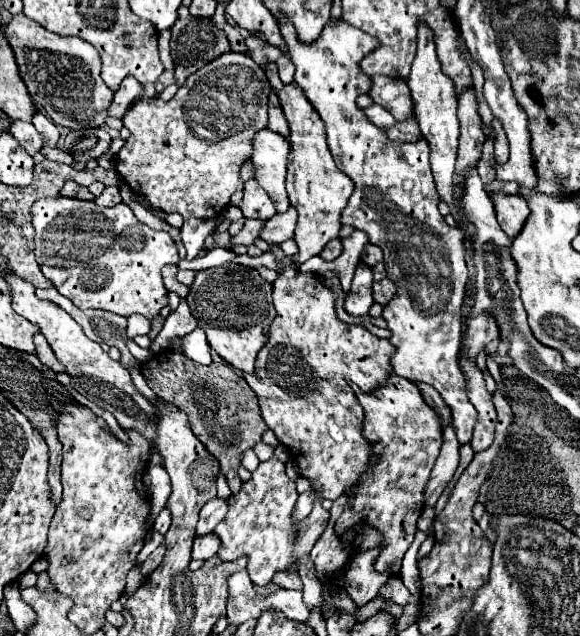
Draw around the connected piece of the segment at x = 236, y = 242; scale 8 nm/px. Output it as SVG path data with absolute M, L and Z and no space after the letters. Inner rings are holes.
M245 220L241 232L235 234L235 236L231 236L227 250L233 250L237 246L249 246L249 244L253 244L253 240L257 238L257 234L259 234L261 228L263 228L261 220Z

